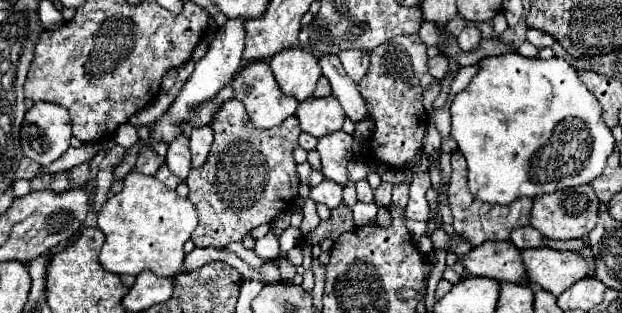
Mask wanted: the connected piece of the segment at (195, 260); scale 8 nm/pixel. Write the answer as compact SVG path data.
M195 247L185 257L185 267L187 267L187 271L193 271L193 269L199 269L199 267L203 267L207 263L213 263L213 261L223 261L223 263L235 267L241 273L243 279L251 277L251 267L245 261L241 261L235 253L231 253L227 249L215 249L215 247L205 247L205 249L203 247L201 249Z

